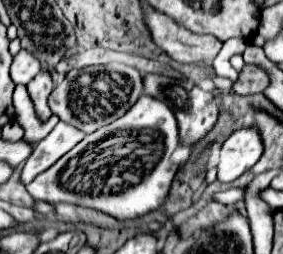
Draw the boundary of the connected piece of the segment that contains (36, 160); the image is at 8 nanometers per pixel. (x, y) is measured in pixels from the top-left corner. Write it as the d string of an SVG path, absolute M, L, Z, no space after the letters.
M60 121L50 131L48 137L44 137L40 143L36 143L32 155L24 163L22 183L30 183L36 175L40 175L48 167L52 167L64 153L68 153L76 143L80 143L84 139L84 135L86 133L82 133L80 129Z

